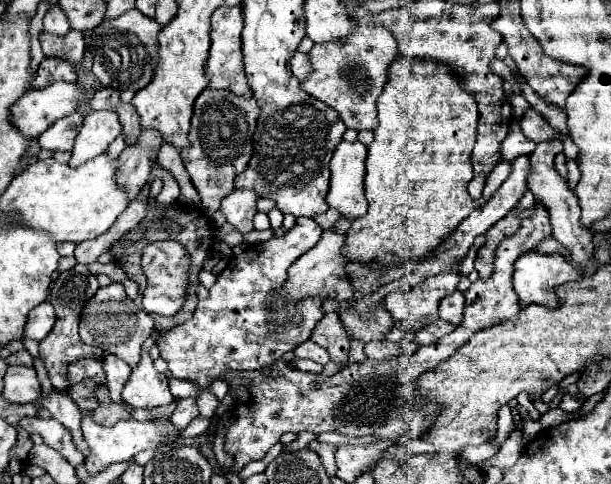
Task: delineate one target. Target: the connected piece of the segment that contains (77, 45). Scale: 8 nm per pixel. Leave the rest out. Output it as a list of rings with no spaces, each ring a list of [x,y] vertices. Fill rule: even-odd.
[[[69,30],[65,36],[55,36],[55,34],[43,32],[39,36],[39,40],[41,40],[45,56],[61,58],[61,60],[67,60],[73,64],[83,60],[83,32],[79,32],[79,30]]]

